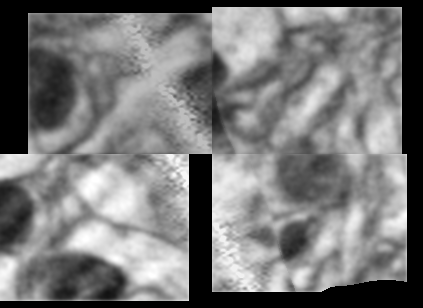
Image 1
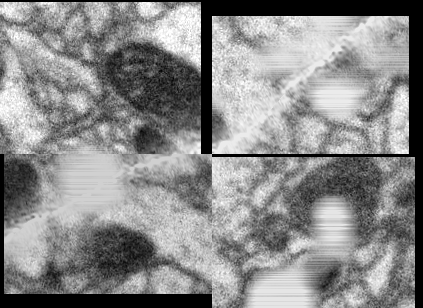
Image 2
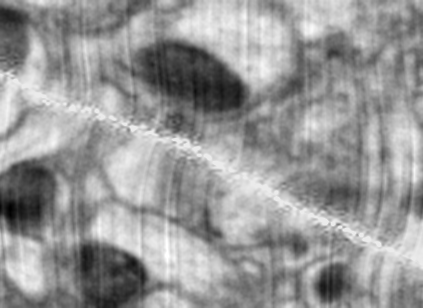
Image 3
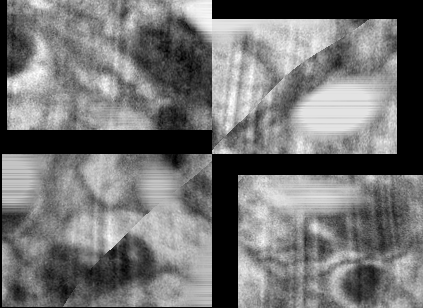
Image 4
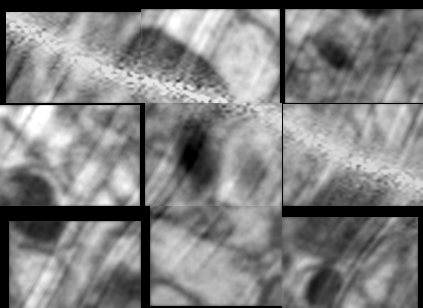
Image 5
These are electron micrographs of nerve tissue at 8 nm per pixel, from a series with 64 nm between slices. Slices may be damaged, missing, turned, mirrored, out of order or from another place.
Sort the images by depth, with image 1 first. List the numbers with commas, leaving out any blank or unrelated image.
1, 3, 4, 2, 5

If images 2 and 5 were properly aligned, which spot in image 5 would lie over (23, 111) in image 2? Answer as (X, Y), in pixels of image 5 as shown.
(48, 116)

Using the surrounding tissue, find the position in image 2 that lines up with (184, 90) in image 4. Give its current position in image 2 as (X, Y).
(164, 111)

